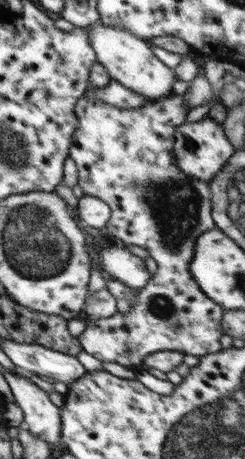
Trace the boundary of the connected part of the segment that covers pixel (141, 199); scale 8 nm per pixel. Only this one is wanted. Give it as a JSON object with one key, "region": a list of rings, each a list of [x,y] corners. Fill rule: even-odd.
{"region":[[[84,94],[74,106],[78,129],[72,138],[69,158],[77,165],[79,187],[85,195],[100,198],[109,205],[112,215],[104,230],[106,235],[110,239],[119,238],[126,245],[145,248],[158,266],[147,286],[139,289],[129,313],[115,313],[102,319],[88,318],[85,329],[76,329],[83,350],[102,362],[117,362],[135,369],[142,367],[145,358],[156,352],[177,351],[203,357],[222,349],[219,338],[224,334],[222,316],[225,310],[201,290],[190,273],[197,238],[217,227],[212,217],[210,188],[205,182],[189,179],[188,174],[177,166],[173,154],[175,129],[185,123],[189,111],[184,95],[177,94],[134,109],[120,109]]]}

